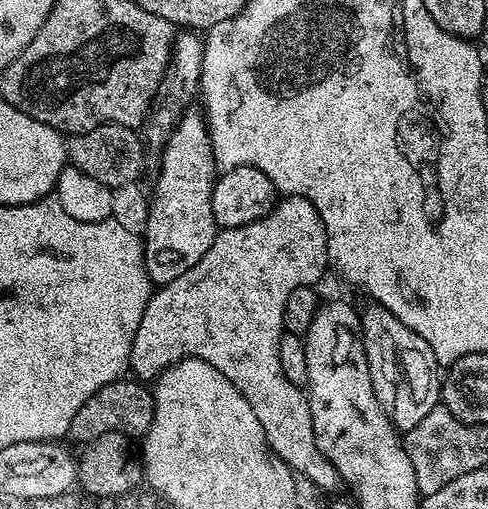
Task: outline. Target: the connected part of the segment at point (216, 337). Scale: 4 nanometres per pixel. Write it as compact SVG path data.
M286 195L278 198L272 209L261 219L251 221L247 225L226 227L218 230L215 241L211 241L211 249L207 249L207 253L203 253L203 257L199 257L199 262L196 265L191 265L191 269L187 269L187 273L175 277L175 281L160 284L154 290L153 294L149 296L147 309L143 309L143 321L139 321L139 329L135 329L135 341L131 345L131 353L129 354L129 367L132 374L141 381L156 380L161 372L181 359L202 359L207 361L207 365L213 365L215 369L219 369L219 373L223 373L223 377L227 377L227 381L231 381L231 385L235 385L235 389L239 389L239 393L243 393L247 405L251 405L251 410L255 412L255 417L259 417L259 425L263 425L265 440L268 441L270 449L300 478L310 479L318 491L322 493L328 493L333 486L338 486L337 470L331 465L331 461L327 461L327 457L323 457L323 453L315 441L315 433L311 425L311 409L309 408L308 394L302 388L296 387L291 381L287 381L287 377L283 377L283 368L279 365L279 341L285 331L285 326L283 325L283 305L287 305L287 297L291 297L291 289L317 285L317 282L325 275L325 267L327 271L329 266L325 226L315 209L315 205L311 205L311 201L307 201L298 195Z

